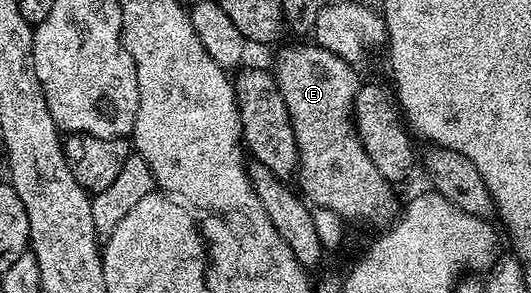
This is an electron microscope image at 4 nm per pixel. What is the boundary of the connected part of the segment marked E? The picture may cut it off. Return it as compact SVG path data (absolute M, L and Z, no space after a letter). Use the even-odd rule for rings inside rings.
M309 43L281 50L273 72L297 141L298 192L312 206L335 211L347 223L390 222L396 216L392 182L377 171L355 130L355 96L361 84L356 66L323 46Z

